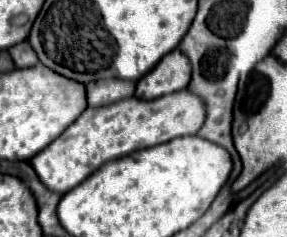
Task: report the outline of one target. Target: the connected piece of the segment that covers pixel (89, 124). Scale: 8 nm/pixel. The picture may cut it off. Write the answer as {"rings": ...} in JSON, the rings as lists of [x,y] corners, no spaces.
{"rings":[[[189,90],[167,94],[165,98],[157,100],[125,98],[109,106],[87,108],[57,140],[53,140],[31,160],[31,166],[49,190],[65,194],[77,184],[81,184],[105,162],[127,156],[135,150],[169,142],[179,136],[195,134],[201,128],[203,120],[205,120],[205,106]]]}

